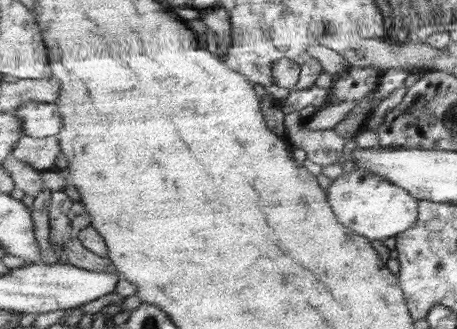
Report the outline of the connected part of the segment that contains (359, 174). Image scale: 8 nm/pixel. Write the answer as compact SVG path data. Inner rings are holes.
M358 169L346 173L332 181L327 189L329 201L333 201L333 209L349 229L361 233L371 241L384 241L397 238L413 229L420 215L420 201L406 189L387 181L381 175L369 173L367 169Z

